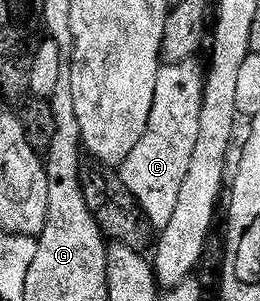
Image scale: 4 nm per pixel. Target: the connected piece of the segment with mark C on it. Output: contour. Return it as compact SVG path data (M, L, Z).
M195 59L176 61L160 68L149 127L141 143L137 143L137 147L121 166L128 191L137 200L143 201L144 207L151 212L152 219L160 223L171 219L181 183L185 183L185 175L193 159L193 147L197 147L197 135L201 131L205 69L197 62Z

